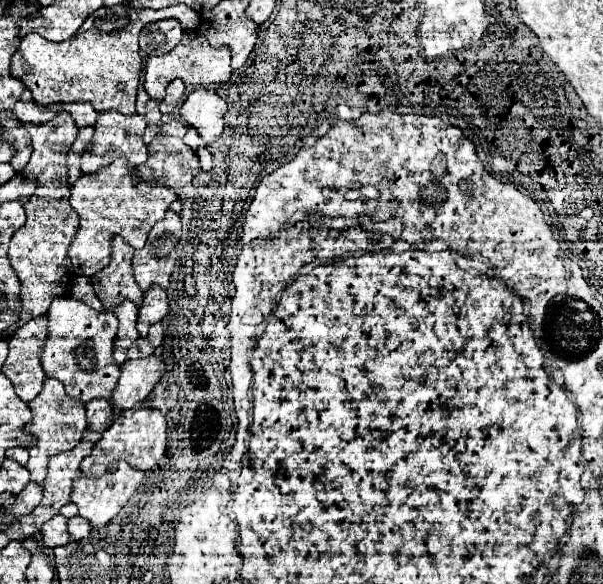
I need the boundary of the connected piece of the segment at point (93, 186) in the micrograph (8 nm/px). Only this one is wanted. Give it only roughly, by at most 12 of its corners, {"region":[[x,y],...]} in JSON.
{"region":[[125,159],[81,175],[67,255],[93,277],[121,235],[141,249],[179,199]]}

